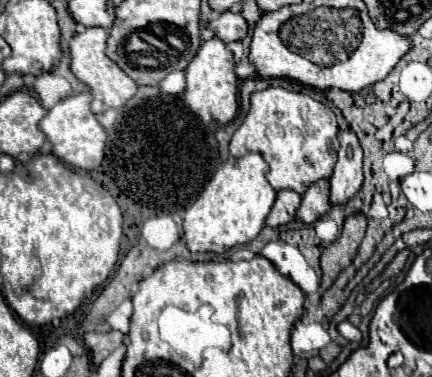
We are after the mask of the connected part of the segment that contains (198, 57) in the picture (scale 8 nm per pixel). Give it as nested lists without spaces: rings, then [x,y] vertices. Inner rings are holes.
[[[211,38],[201,44],[193,60],[189,62],[185,70],[185,92],[183,92],[183,102],[185,106],[199,116],[203,122],[215,120],[217,124],[225,126],[227,122],[233,120],[237,114],[237,86],[239,78],[233,72],[233,54],[225,48],[225,44],[219,38]]]

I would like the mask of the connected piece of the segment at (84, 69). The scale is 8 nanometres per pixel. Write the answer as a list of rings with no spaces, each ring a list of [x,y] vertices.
[[[76,25],[75,36],[69,42],[69,56],[71,56],[71,72],[81,80],[85,86],[89,86],[93,102],[93,114],[107,112],[109,108],[121,108],[125,102],[137,92],[137,84],[123,72],[115,62],[111,62],[105,56],[105,40],[107,40],[107,28],[85,27]]]

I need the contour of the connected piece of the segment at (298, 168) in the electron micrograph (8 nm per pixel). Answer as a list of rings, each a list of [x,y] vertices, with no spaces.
[[[267,88],[261,92],[251,94],[251,108],[243,120],[243,124],[235,130],[231,142],[229,142],[229,152],[231,156],[239,158],[245,156],[247,152],[257,152],[265,158],[269,172],[267,180],[273,186],[273,190],[295,190],[297,194],[303,194],[313,182],[321,178],[329,178],[335,162],[337,162],[337,118],[335,114],[321,102],[313,100],[311,96],[303,92],[289,92],[283,88]]]

